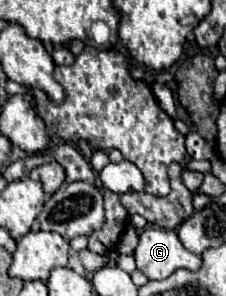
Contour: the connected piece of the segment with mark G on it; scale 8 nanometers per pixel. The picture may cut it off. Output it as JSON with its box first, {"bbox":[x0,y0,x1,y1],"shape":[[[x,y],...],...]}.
{"bbox":[134,226,202,280],"shape":[[[156,226],[144,228],[134,258],[138,270],[150,280],[164,280],[178,268],[198,270],[202,264],[200,256],[182,246],[176,230],[164,230]]]}

